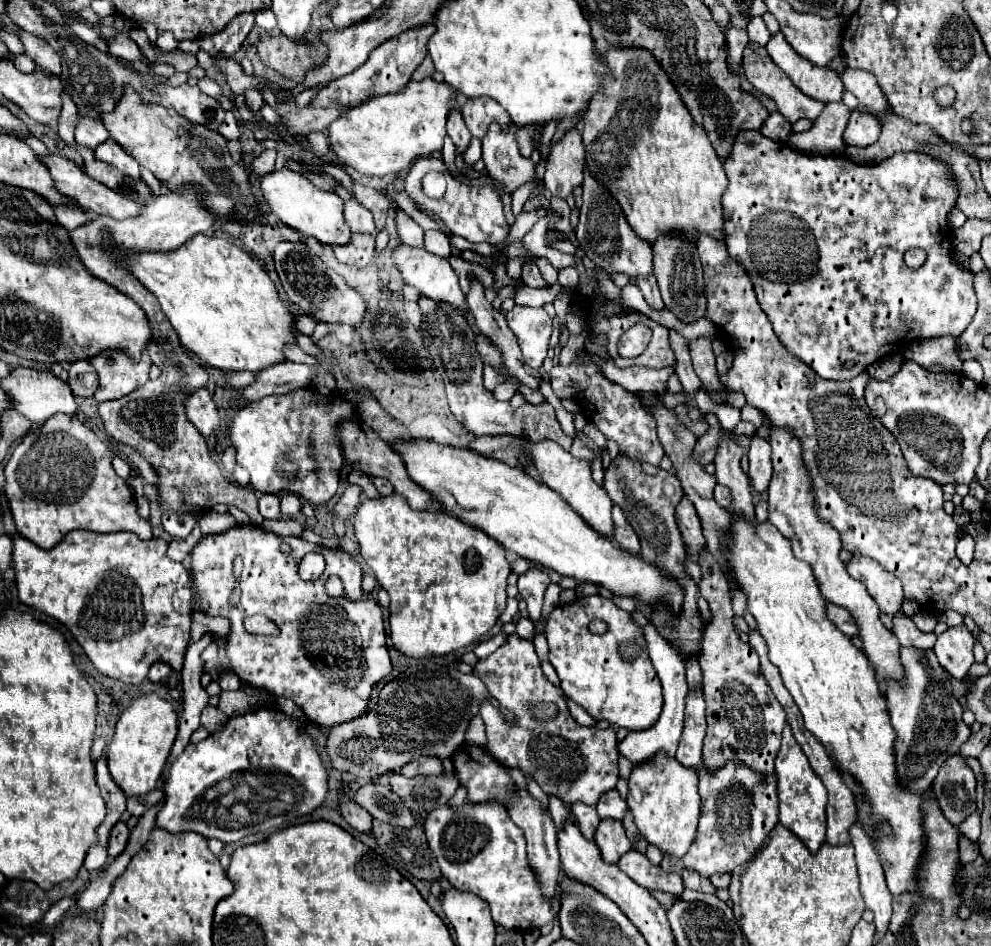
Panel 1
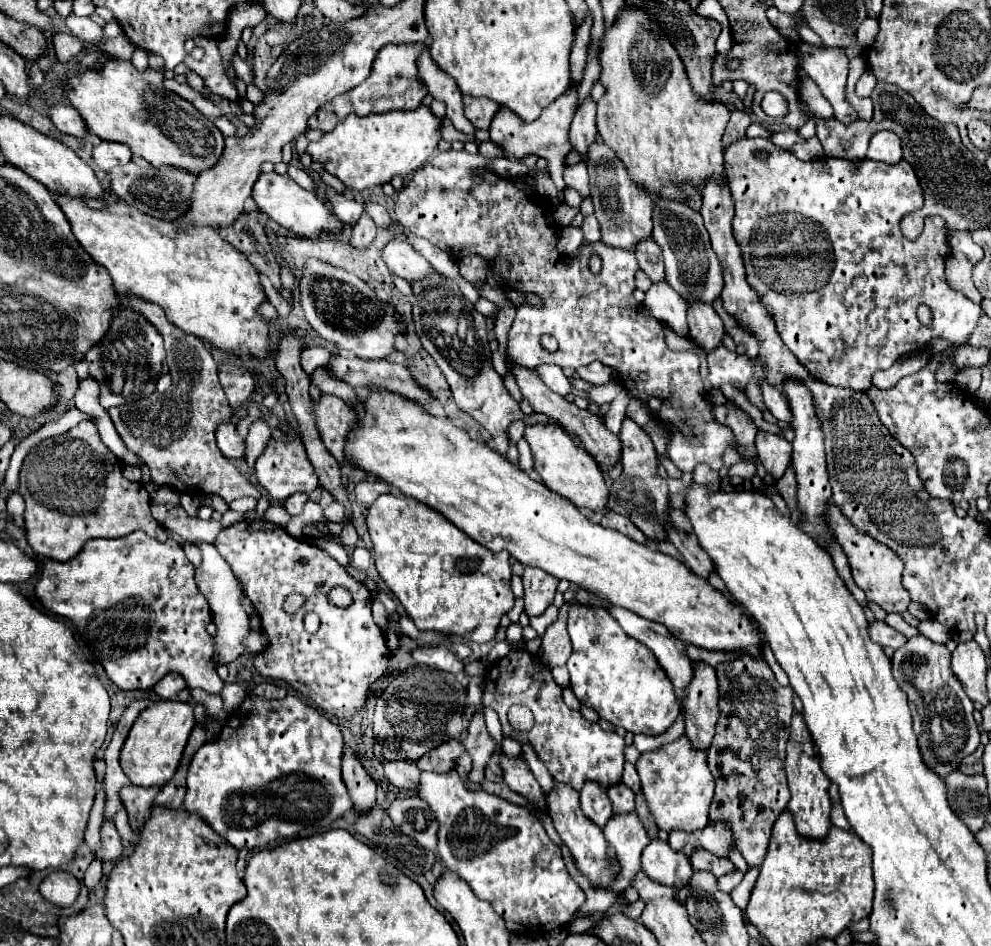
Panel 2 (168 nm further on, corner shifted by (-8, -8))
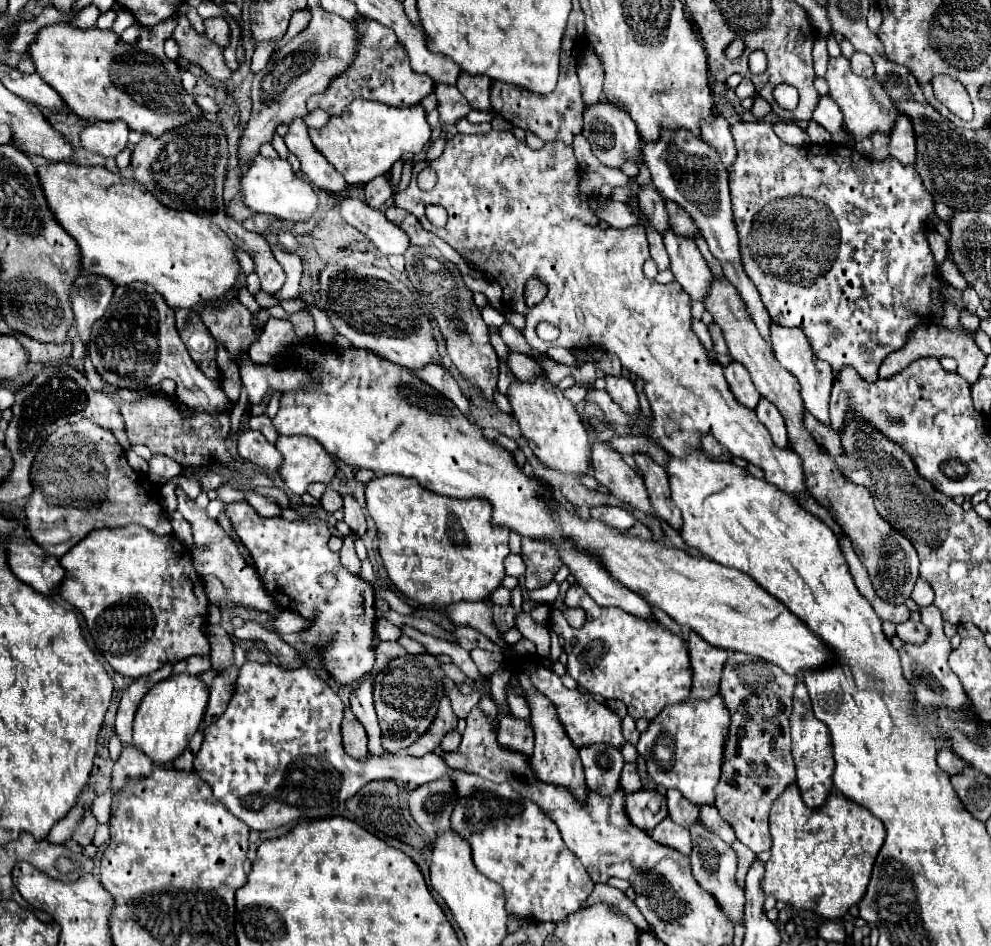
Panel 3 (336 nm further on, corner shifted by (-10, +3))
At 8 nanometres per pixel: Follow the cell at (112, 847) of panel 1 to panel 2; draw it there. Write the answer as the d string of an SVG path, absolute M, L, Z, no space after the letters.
M105 822L101 826L101 850L97 856L105 862L117 862L123 856L121 836L115 830L115 824L111 824L111 822Z

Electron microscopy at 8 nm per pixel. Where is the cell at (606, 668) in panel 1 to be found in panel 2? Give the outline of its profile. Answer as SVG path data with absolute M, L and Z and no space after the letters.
M573 606L569 610L567 630L573 644L567 670L571 674L571 690L581 704L631 734L659 736L671 726L679 712L673 684L649 648L629 638L605 608Z

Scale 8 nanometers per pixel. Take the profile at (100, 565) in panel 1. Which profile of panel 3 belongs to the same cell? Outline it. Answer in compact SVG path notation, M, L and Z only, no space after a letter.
M143 525L95 529L59 561L67 571L59 589L61 597L83 613L95 647L117 673L135 679L151 675L165 663L177 663L189 655L209 655L211 647L205 635L209 599L203 579L191 565L189 549L173 535L159 537Z

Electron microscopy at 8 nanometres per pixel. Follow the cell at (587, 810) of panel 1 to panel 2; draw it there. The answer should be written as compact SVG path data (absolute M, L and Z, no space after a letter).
M585 782L581 790L581 810L591 822L603 828L605 822L613 816L611 802L607 798L607 790L597 786L595 782Z

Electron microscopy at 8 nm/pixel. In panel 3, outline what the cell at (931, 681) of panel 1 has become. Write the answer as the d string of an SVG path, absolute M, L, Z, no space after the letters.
M935 605L929 607L921 607L921 623L931 629L927 643L921 645L903 645L899 649L899 657L901 657L901 667L903 667L903 675L907 677L907 681L913 687L913 695L915 699L923 705L923 707L937 707L943 705L951 711L955 709L963 709L969 701L965 697L965 691L959 683L959 677L951 671L951 667L947 665L947 657L951 653L951 645L949 639L943 633L943 619L939 615L939 609Z

